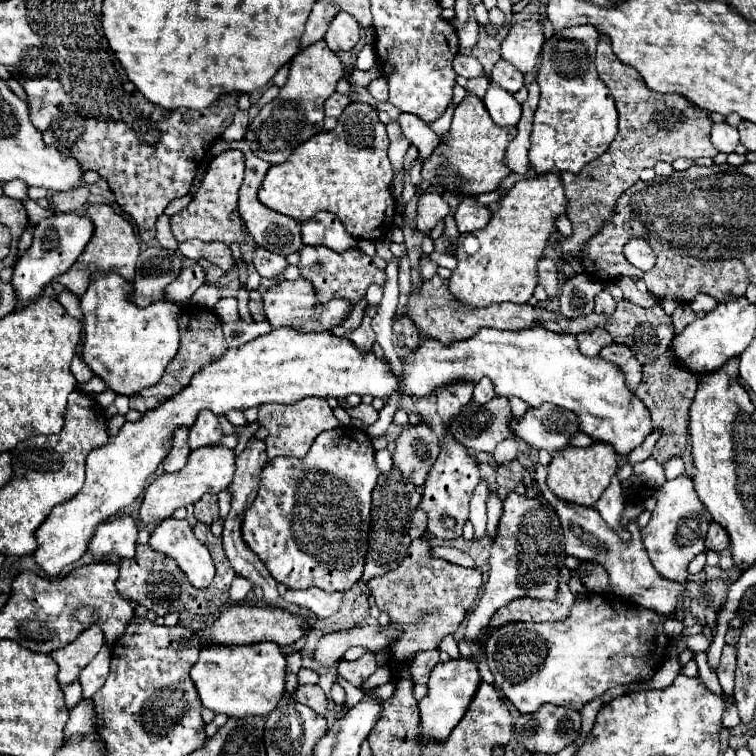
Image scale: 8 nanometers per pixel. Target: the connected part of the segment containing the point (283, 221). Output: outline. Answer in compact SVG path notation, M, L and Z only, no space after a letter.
M220 138L211 146L209 154L211 157L214 157L228 149L239 149L245 154L245 180L243 180L241 190L239 190L239 208L237 210L239 210L239 214L241 214L241 218L243 218L249 234L255 238L257 246L261 246L265 250L271 250L275 254L283 254L283 256L301 250L303 242L301 242L299 222L295 222L289 216L273 212L271 208L263 206L259 202L259 198L257 198L257 190L259 190L259 186L261 186L261 182L263 182L263 178L265 178L265 174L267 174L267 170L269 170L271 164L265 162L265 160L261 160L261 158L255 158L255 154L251 154L250 146L245 142L245 139L239 142L227 143Z

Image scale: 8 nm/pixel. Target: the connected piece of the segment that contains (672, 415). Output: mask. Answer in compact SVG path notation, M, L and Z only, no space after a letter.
M671 348L659 356L653 364L645 364L643 366L643 380L639 384L639 390L635 390L635 396L647 406L647 410L651 412L651 420L653 420L653 428L661 430L661 438L657 440L651 458L655 458L661 466L675 458L681 456L687 448L687 406L691 404L691 398L695 396L697 390L697 376L695 372L691 372L685 366L679 366L679 362L675 360Z

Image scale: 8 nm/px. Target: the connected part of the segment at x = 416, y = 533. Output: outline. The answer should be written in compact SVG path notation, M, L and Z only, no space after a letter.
M417 508L415 514L413 514L413 520L411 520L409 536L415 540L415 538L421 538L425 532L427 532L427 516L423 514L423 510Z

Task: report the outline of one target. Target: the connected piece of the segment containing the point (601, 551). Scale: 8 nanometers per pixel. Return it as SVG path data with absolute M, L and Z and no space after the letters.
M535 464L537 470L537 482L541 486L541 494L555 506L557 516L561 518L561 526L563 526L563 534L565 534L565 554L579 558L579 560L595 560L601 566L607 566L609 572L609 592L625 602L633 602L637 606L655 610L659 614L675 614L677 604L685 602L685 596L689 596L693 602L699 604L715 604L713 596L709 596L707 592L703 592L703 586L697 582L673 582L673 580L665 580L661 578L655 568L651 566L647 552L643 550L643 542L641 542L640 529L637 520L630 521L627 530L631 533L631 542L621 542L621 538L605 524L605 520L599 516L599 512L595 508L583 508L583 506L575 506L575 504L567 504L567 502L559 502L545 486L545 478L547 478L547 466L543 464Z

